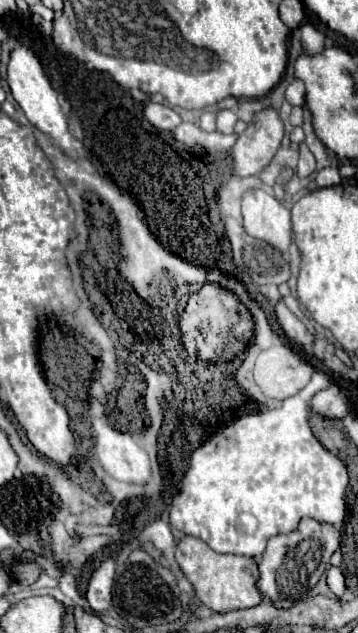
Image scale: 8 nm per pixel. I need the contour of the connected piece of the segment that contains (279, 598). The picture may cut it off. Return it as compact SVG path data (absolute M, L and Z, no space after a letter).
M304 518L296 532L270 538L262 562L258 564L260 578L256 586L260 588L260 594L276 604L276 608L292 608L296 600L304 600L308 592L318 584L320 576L328 568L330 556L336 552L338 546L340 532L334 530L330 524L320 524L310 518Z

